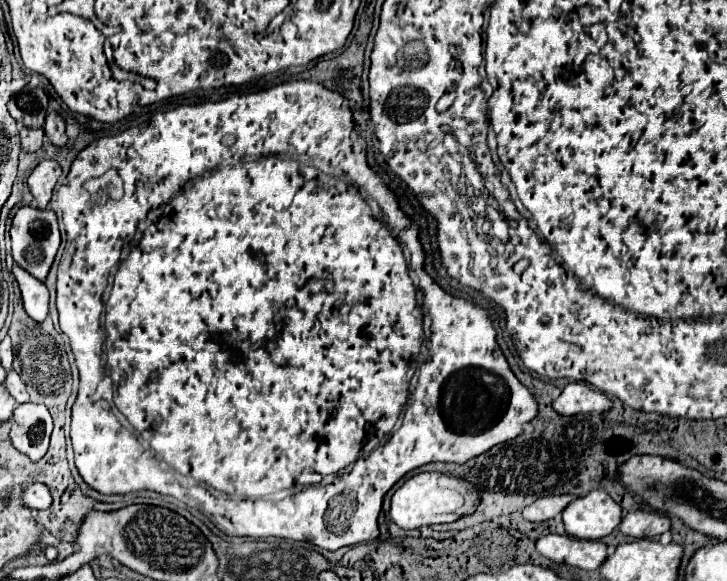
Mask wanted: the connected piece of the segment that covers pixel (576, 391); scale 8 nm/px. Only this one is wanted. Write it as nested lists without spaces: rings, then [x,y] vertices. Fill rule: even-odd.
[[[568,382],[552,406],[560,414],[572,416],[578,412],[606,412],[610,410],[610,400],[604,392],[598,392],[584,382]]]

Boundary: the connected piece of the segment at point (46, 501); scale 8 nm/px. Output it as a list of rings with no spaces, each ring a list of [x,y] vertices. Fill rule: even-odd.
[[[32,484],[28,486],[28,490],[24,492],[24,504],[28,504],[28,508],[32,510],[42,510],[42,508],[50,508],[52,506],[52,492],[46,484]]]

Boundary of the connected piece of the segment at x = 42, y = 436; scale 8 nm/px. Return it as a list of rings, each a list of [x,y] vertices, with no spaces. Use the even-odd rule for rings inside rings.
[[[26,402],[14,410],[10,440],[16,450],[24,452],[32,462],[40,460],[50,442],[52,416],[44,404]]]

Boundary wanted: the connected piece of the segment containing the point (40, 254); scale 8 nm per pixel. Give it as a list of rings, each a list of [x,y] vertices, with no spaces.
[[[22,206],[12,218],[12,228],[10,228],[10,238],[12,238],[12,256],[18,266],[22,266],[26,272],[30,272],[34,278],[42,280],[46,278],[54,256],[60,246],[60,232],[58,232],[58,222],[56,214],[46,208],[32,208],[32,206]]]

